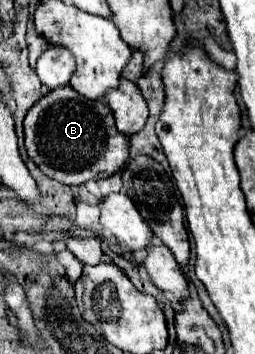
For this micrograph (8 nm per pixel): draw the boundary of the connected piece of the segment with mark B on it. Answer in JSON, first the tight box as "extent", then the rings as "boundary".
{"extent":[24,85,128,185],"boundary":[[[70,85],[44,95],[24,117],[26,151],[38,169],[64,185],[82,185],[90,179],[106,179],[128,161],[128,135],[116,131],[114,115],[104,101],[90,101]]]}

